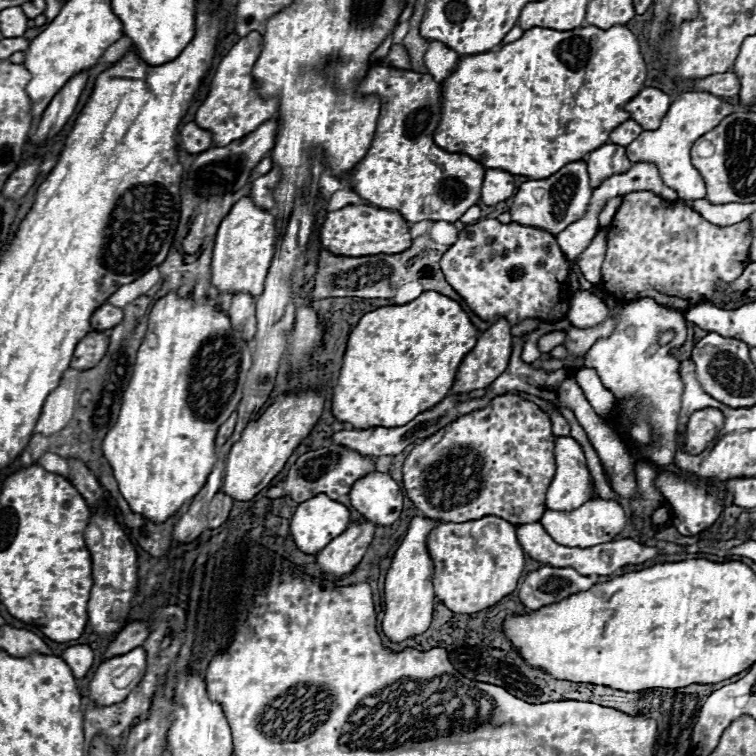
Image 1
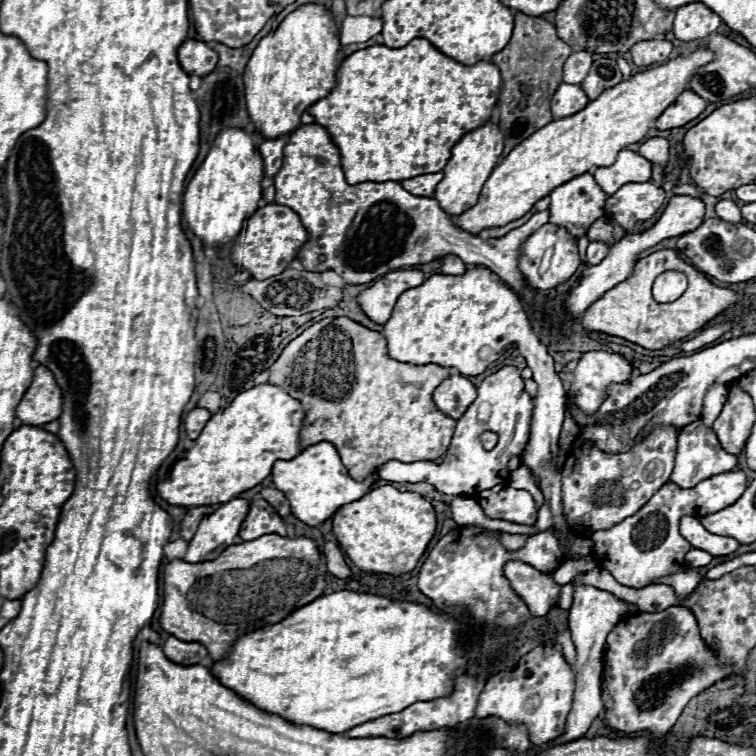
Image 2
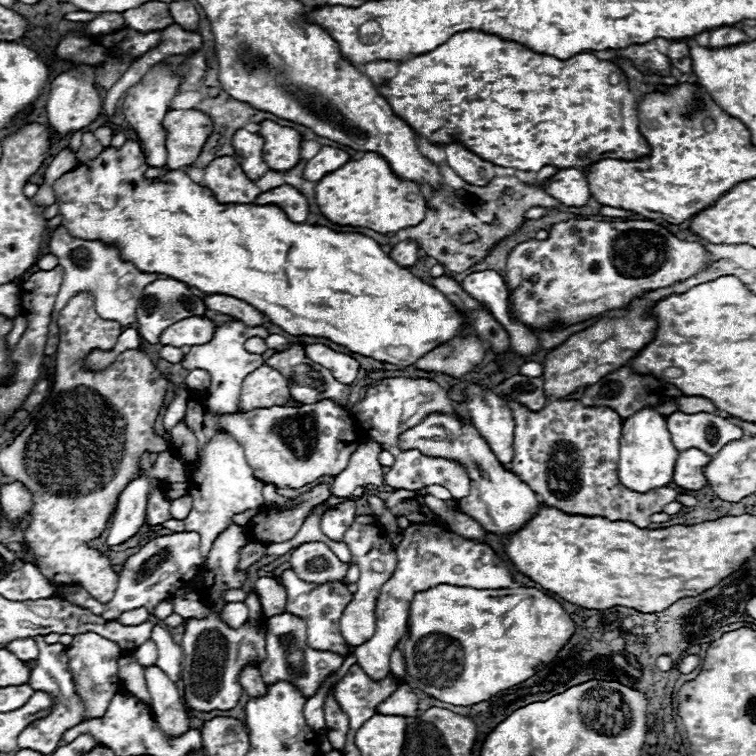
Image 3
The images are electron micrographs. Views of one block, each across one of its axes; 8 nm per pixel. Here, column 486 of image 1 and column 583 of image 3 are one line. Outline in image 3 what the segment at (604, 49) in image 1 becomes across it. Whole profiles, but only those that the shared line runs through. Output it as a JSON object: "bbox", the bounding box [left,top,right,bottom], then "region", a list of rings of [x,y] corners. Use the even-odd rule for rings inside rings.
{"bbox":[378,30,650,172],"region":[[[462,30],[462,32],[454,34],[452,38],[448,38],[448,42],[444,42],[436,50],[414,56],[414,58],[402,62],[400,68],[398,68],[398,74],[386,86],[378,86],[378,90],[380,90],[380,94],[384,94],[388,98],[390,106],[396,110],[396,114],[400,118],[404,118],[416,132],[426,136],[430,142],[448,144],[452,140],[458,140],[468,150],[478,154],[480,158],[484,158],[492,164],[504,166],[504,168],[530,170],[530,172],[538,172],[544,166],[556,166],[558,170],[588,168],[588,166],[592,166],[600,160],[606,160],[606,158],[610,158],[610,160],[640,160],[640,158],[650,154],[650,146],[638,130],[638,124],[640,124],[638,122],[638,98],[630,92],[626,74],[612,60],[600,60],[598,56],[594,56],[590,52],[580,52],[580,54],[568,58],[568,60],[560,60],[560,58],[554,58],[554,56],[548,56],[548,54],[538,54],[538,52],[530,50],[528,46],[524,46],[520,42],[506,40],[506,38],[500,38],[496,34]]]}

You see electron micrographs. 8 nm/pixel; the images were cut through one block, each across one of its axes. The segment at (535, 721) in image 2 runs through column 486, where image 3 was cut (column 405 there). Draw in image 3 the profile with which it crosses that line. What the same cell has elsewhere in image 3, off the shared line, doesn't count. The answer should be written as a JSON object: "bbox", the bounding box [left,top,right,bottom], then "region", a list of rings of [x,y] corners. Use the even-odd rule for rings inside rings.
{"bbox":[376,682,418,716],"region":[[[402,682],[390,698],[386,698],[382,704],[378,704],[376,710],[380,714],[416,716],[416,708],[418,708],[418,696],[412,692],[412,688],[406,682]]]}

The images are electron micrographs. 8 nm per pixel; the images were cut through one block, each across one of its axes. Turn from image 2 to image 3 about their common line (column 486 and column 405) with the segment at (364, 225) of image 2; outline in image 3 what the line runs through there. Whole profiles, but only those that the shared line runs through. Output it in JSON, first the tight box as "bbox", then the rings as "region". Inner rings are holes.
{"bbox":[390,240,418,268],"region":[[[404,240],[404,242],[398,242],[392,252],[390,252],[390,258],[394,262],[398,262],[402,268],[410,268],[418,262],[418,244],[412,242],[412,240]]]}

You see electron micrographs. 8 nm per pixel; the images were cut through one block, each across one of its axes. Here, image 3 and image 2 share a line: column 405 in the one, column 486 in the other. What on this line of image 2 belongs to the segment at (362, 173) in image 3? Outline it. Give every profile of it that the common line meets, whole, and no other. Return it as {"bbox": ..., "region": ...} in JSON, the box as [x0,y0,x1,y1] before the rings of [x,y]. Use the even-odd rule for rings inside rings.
{"bbox":[450,48,714,236],"region":[[[702,48],[668,60],[666,64],[652,66],[626,82],[606,88],[596,100],[590,100],[584,110],[542,126],[530,138],[522,140],[492,170],[480,192],[478,204],[460,216],[450,216],[450,220],[456,228],[476,236],[484,228],[498,228],[522,218],[540,198],[548,196],[550,190],[558,188],[570,178],[586,174],[590,168],[612,166],[616,154],[628,144],[642,140],[650,128],[650,122],[656,120],[682,90],[688,88],[688,80],[696,68],[708,64],[712,58],[714,54]]]}

